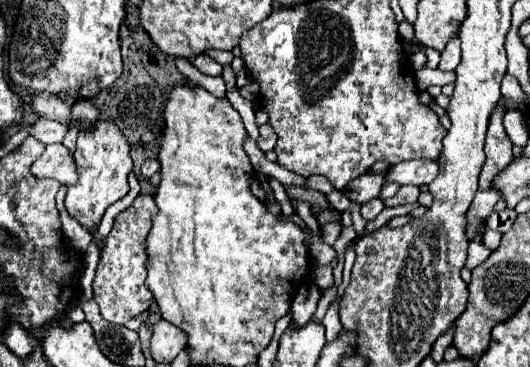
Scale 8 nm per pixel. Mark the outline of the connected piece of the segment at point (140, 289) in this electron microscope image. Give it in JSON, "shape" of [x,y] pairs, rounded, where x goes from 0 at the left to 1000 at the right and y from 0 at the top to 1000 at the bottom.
{"shape":[[[260,531],[253,553],[230,575],[208,640],[200,646],[200,673],[189,689],[189,717],[181,733],[177,760],[177,820],[189,837],[189,853],[200,875],[238,886],[245,869],[264,858],[283,837],[291,820],[287,793],[275,777],[275,728],[279,728],[279,684],[275,684],[275,646],[283,629],[287,591],[298,580],[291,531]]]}

